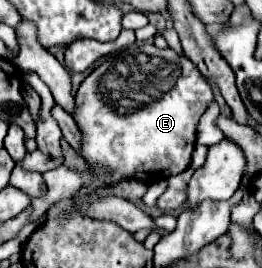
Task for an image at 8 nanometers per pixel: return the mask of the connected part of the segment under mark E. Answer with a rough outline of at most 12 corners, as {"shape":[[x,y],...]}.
{"shape":[[133,44],[75,94],[85,162],[145,184],[191,164],[213,90]]}

